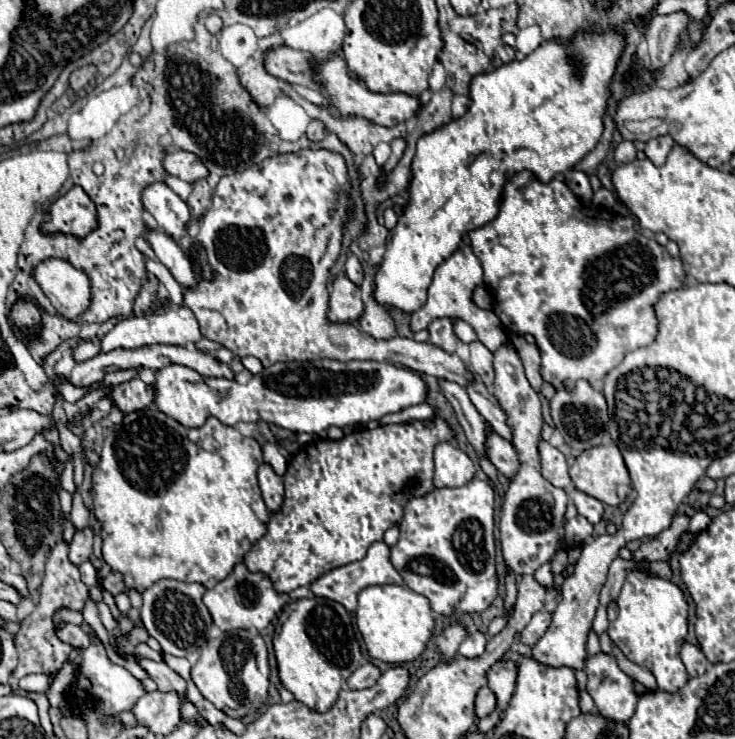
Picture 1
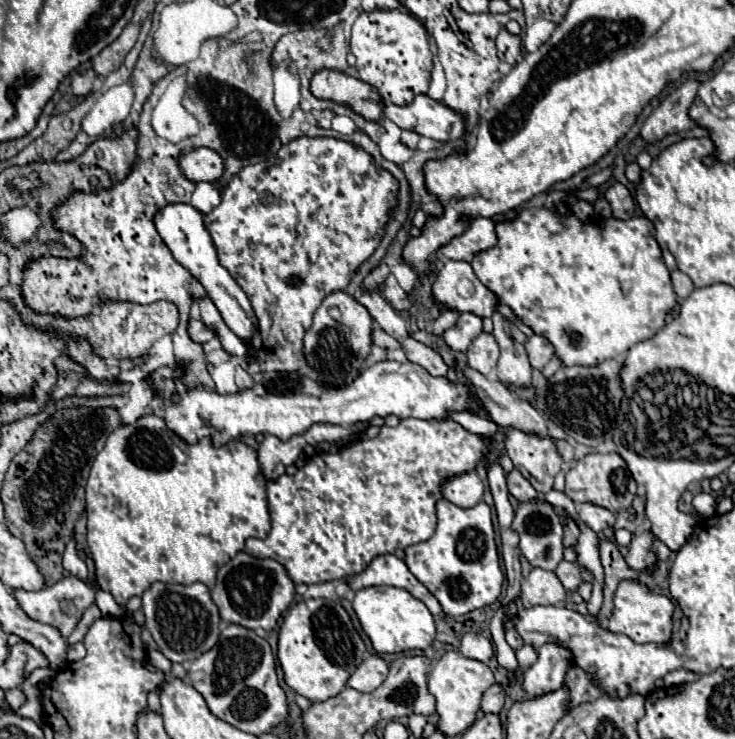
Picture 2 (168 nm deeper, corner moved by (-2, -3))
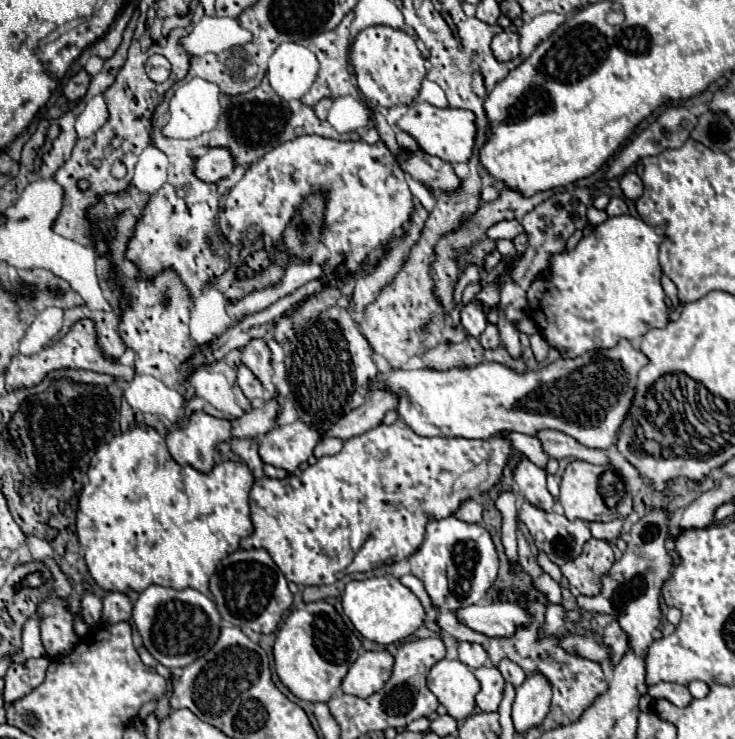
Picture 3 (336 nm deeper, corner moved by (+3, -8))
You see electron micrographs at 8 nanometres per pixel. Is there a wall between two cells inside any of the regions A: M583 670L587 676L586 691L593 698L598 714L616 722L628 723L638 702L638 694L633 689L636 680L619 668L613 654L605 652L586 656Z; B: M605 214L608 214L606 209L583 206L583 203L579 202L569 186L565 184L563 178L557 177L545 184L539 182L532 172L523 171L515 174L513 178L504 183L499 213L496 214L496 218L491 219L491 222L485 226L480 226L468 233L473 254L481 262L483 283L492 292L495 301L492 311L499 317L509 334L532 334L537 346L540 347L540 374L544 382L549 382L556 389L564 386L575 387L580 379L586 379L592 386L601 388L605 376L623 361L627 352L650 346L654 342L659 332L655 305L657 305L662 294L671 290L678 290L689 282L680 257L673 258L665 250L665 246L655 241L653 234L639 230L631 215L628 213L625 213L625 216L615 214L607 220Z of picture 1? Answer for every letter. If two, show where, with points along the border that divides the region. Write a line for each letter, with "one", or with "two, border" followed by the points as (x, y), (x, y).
A: one
B: one

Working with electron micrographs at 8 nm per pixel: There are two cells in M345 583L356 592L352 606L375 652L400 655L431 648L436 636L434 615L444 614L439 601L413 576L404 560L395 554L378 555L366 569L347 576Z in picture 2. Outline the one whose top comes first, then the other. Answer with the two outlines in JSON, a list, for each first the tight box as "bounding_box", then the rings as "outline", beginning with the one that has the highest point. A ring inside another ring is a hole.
[{"bounding_box":[345,554,444,616],"outline":[[[395,554],[378,555],[371,560],[366,569],[363,569],[360,573],[347,576],[345,583],[355,592],[378,585],[400,587],[408,591],[412,597],[423,601],[433,616],[444,616],[439,601],[427,590],[425,585],[422,585],[413,576],[404,560],[398,559]]]},{"bounding_box":[352,585,436,655],"outline":[[[389,585],[366,587],[355,593],[352,604],[363,631],[379,655],[400,655],[416,649],[426,651],[435,640],[436,626],[433,614],[423,601],[412,597],[405,589]]]}]

